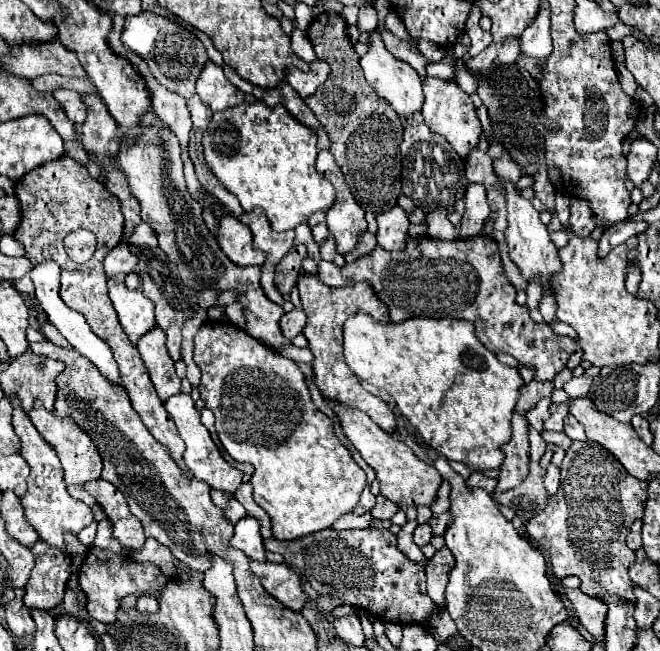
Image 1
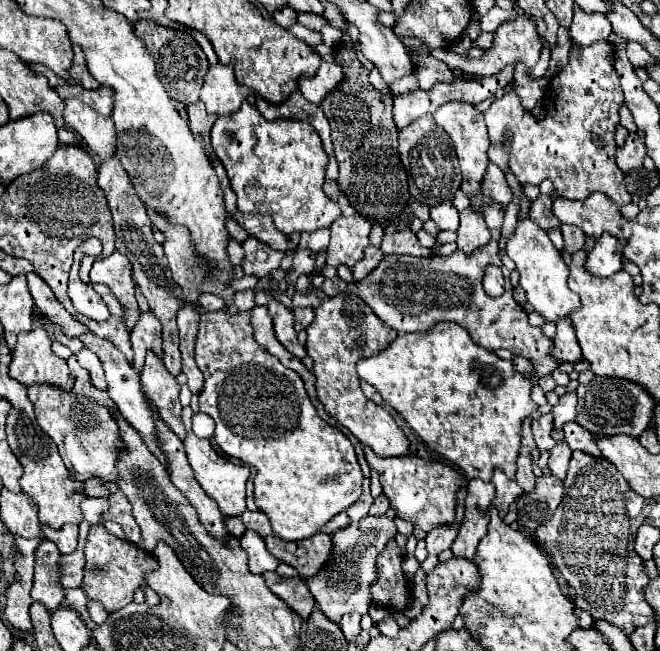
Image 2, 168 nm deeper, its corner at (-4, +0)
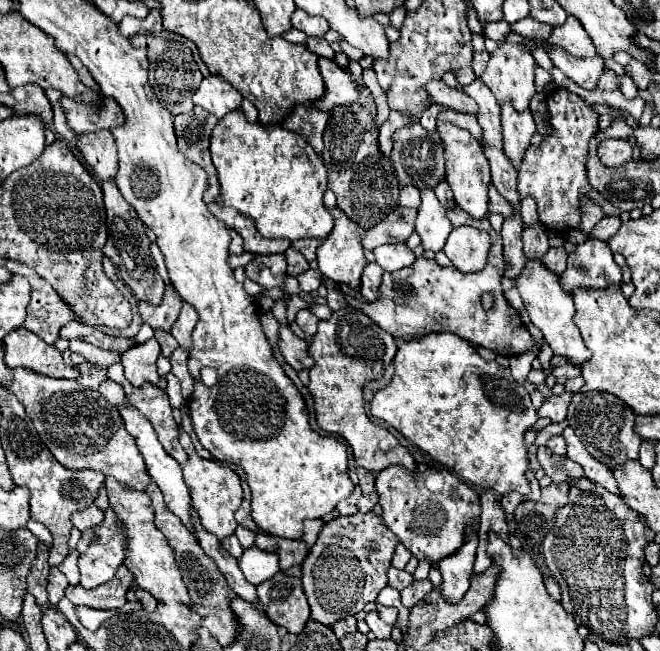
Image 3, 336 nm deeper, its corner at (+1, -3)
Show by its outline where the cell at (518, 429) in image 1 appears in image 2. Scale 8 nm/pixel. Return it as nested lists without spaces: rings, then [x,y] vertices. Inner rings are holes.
[[[494,472],[492,484],[496,486],[496,496],[492,500],[492,506],[498,508],[500,516],[504,516],[508,512],[508,506],[522,494],[522,488],[514,478],[508,478],[504,472]]]

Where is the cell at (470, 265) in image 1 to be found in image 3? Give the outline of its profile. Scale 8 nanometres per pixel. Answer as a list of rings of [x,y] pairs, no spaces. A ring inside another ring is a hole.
[[[460,207],[447,210],[447,217],[453,227],[468,225],[475,229],[483,229],[491,235],[491,249],[487,255],[487,265],[479,273],[461,273],[455,267],[439,267],[435,261],[417,259],[411,267],[385,273],[383,285],[379,289],[379,301],[375,303],[361,303],[353,301],[357,309],[361,309],[367,317],[371,317],[383,331],[391,333],[393,337],[405,335],[429,335],[429,333],[455,333],[461,339],[495,351],[497,355],[519,355],[533,347],[533,337],[529,335],[527,327],[523,325],[519,313],[507,303],[501,291],[501,275],[505,269],[503,263],[503,243],[499,233],[491,227],[489,219],[473,219]],[[493,293],[493,307],[489,311],[481,305],[481,295]]]

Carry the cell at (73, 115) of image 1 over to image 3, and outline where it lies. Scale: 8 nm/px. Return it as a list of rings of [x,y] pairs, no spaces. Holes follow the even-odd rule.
[[[111,131],[79,135],[79,149],[85,165],[99,181],[115,179],[117,175],[117,147]]]

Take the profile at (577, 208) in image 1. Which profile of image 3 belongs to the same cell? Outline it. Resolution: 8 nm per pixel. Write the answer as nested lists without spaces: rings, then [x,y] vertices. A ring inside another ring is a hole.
[[[563,247],[557,249],[549,249],[547,255],[543,255],[541,263],[545,263],[545,267],[549,267],[549,271],[561,275],[565,271],[565,263],[567,263],[567,251]]]

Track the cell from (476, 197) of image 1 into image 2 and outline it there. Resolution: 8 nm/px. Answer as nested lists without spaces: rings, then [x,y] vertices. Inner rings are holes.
[[[466,208],[460,214],[460,228],[458,228],[458,250],[470,254],[474,252],[478,246],[484,246],[490,240],[490,232],[488,226],[484,222],[484,214],[476,208]]]

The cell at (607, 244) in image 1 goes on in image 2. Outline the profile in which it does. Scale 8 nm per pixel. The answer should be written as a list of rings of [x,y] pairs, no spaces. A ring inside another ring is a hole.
[[[604,232],[596,240],[596,246],[590,250],[586,268],[594,276],[600,276],[600,278],[612,276],[614,272],[618,272],[622,268],[622,248],[624,248],[624,240]]]

